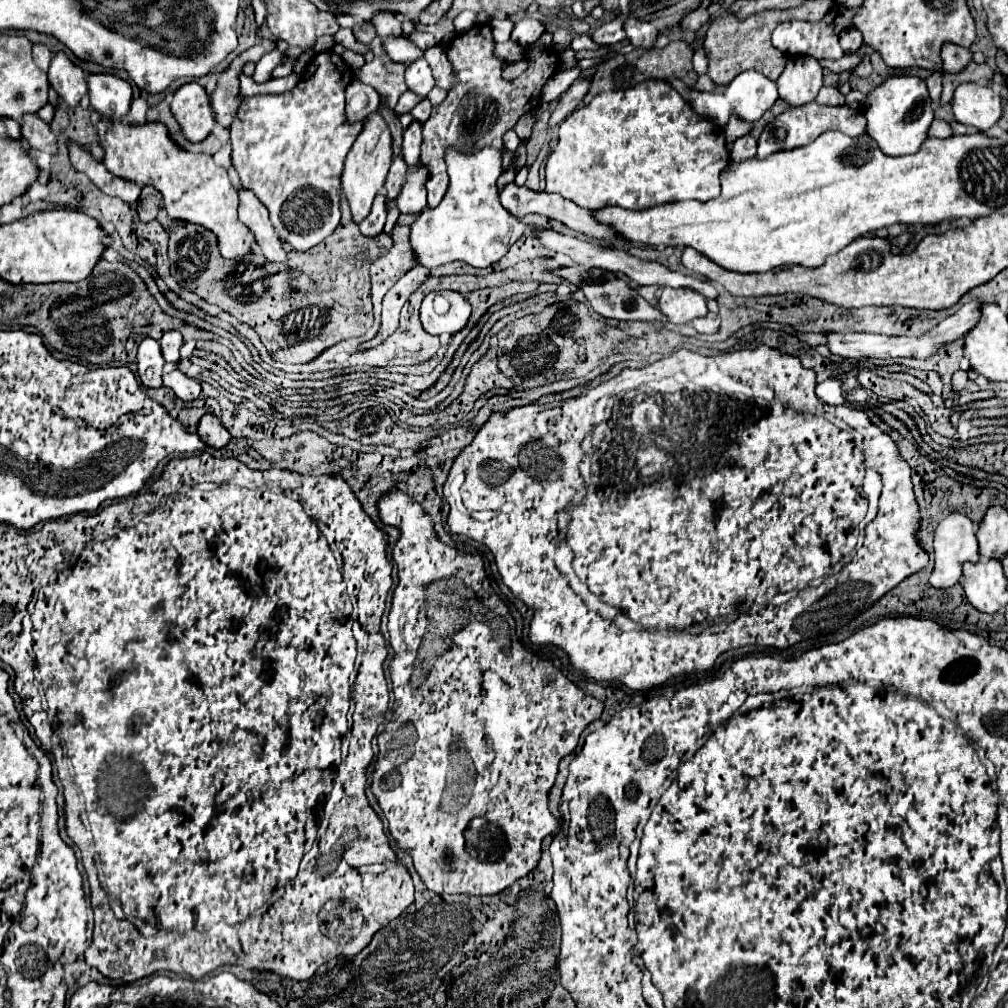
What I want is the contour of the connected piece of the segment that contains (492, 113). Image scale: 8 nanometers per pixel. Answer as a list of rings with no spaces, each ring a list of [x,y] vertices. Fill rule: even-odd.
[[[475,24],[465,34],[455,36],[453,42],[447,46],[447,56],[457,72],[457,86],[451,88],[447,98],[439,106],[435,106],[431,116],[427,118],[427,122],[423,122],[421,162],[429,168],[429,180],[427,180],[429,208],[437,206],[439,200],[447,192],[449,176],[447,176],[443,152],[449,144],[457,144],[459,148],[469,148],[469,150],[493,146],[503,152],[503,162],[505,162],[503,170],[509,166],[513,154],[503,148],[501,138],[507,130],[511,130],[515,126],[519,116],[537,108],[537,104],[541,102],[539,92],[551,76],[551,56],[547,54],[545,68],[539,68],[539,62],[531,62],[523,76],[519,76],[515,80],[505,80],[503,68],[507,62],[495,56],[495,38],[491,34],[489,24]],[[533,84],[537,84],[537,90]]]

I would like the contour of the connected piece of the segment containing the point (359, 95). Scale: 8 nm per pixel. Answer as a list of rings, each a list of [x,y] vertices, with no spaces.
[[[353,80],[347,88],[345,88],[345,112],[347,112],[347,122],[355,124],[359,120],[363,120],[367,114],[375,112],[379,106],[379,94],[375,88]]]

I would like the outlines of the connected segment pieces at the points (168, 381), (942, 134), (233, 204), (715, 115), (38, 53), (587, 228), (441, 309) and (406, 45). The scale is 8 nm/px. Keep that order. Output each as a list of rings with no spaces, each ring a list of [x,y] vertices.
[[[175,368],[175,370],[167,372],[167,374],[163,374],[163,386],[171,388],[171,390],[177,394],[177,398],[181,398],[181,400],[185,400],[185,402],[195,400],[195,398],[201,396],[201,386],[199,386],[199,382],[193,380],[193,378],[189,378],[187,374],[183,374],[179,368]]]
[[[933,120],[927,134],[935,136],[935,138],[947,138],[947,136],[951,136],[951,128],[945,120]]]
[[[91,112],[91,122],[99,134],[103,164],[109,172],[133,182],[143,182],[143,186],[153,184],[161,192],[167,214],[173,220],[201,224],[217,234],[221,256],[243,258],[253,250],[253,234],[237,218],[237,190],[233,188],[227,170],[217,166],[209,154],[187,152],[175,144],[163,122],[111,122],[105,118],[101,120],[95,112]]]
[[[747,70],[747,72],[741,72],[741,76],[737,76],[723,92],[719,94],[707,94],[707,92],[697,92],[697,90],[691,90],[687,88],[681,80],[667,80],[673,88],[677,88],[677,92],[681,92],[681,96],[685,96],[685,100],[689,100],[689,104],[693,104],[693,110],[701,116],[705,116],[707,120],[713,120],[717,126],[723,126],[727,124],[727,118],[729,114],[737,114],[739,118],[747,120],[747,122],[757,122],[773,104],[775,100],[779,98],[777,94],[777,86],[773,80],[765,78],[763,74],[759,72],[753,72],[753,70]]]
[[[33,44],[33,60],[35,64],[41,68],[41,70],[47,70],[49,68],[49,62],[51,62],[51,50],[45,46],[45,44]]]
[[[511,182],[511,184],[505,184],[505,186],[503,186],[499,198],[501,198],[501,204],[503,204],[509,212],[515,212],[515,216],[525,216],[525,214],[529,214],[529,212],[537,212],[537,214],[543,214],[543,216],[547,216],[547,218],[555,218],[555,220],[563,222],[565,226],[569,226],[571,230],[581,232],[581,234],[585,234],[585,236],[603,238],[603,240],[611,240],[611,242],[621,240],[621,236],[619,236],[609,224],[601,224],[601,222],[595,220],[593,210],[585,210],[585,208],[581,208],[581,206],[577,206],[577,204],[565,200],[565,198],[559,196],[559,194],[535,192],[535,190],[527,188],[527,186],[517,186],[515,182]]]
[[[453,290],[429,292],[421,302],[421,324],[429,334],[455,334],[459,332],[469,316],[471,304],[467,298]]]
[[[389,36],[383,40],[383,48],[385,52],[391,56],[393,62],[409,62],[409,60],[417,60],[423,56],[423,50],[415,48],[415,44],[411,44],[407,38],[399,36]]]

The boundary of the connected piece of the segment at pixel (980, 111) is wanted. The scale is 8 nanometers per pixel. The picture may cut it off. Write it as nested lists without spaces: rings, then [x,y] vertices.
[[[959,84],[953,100],[955,120],[961,124],[975,126],[979,130],[989,130],[1001,118],[1001,96],[983,84]]]

